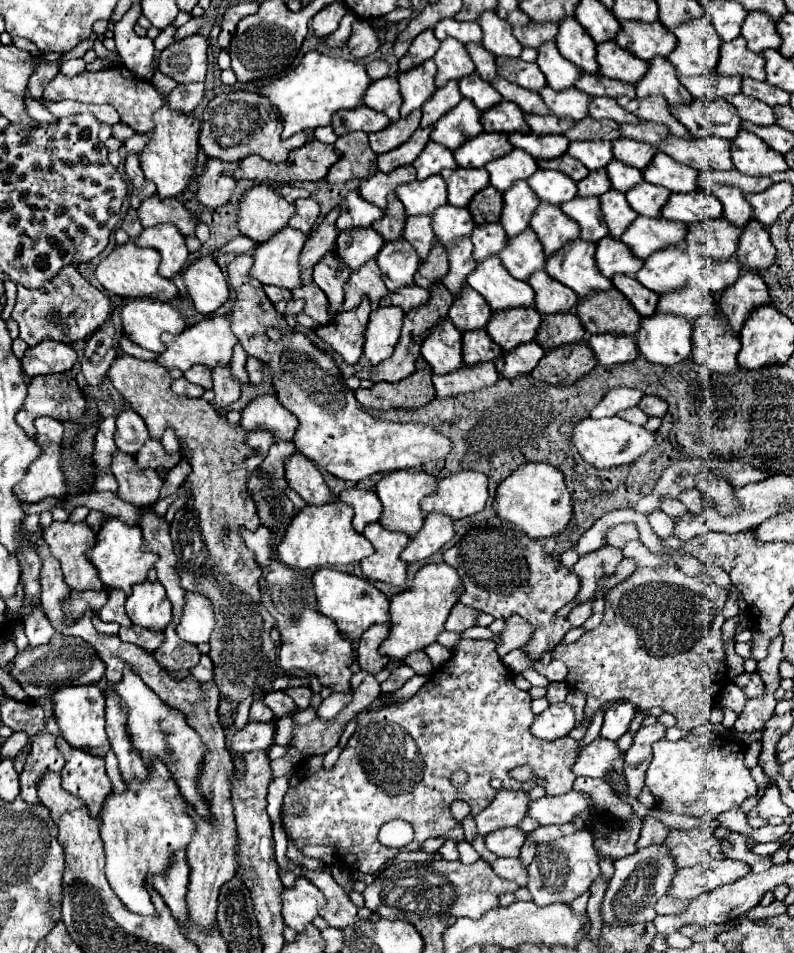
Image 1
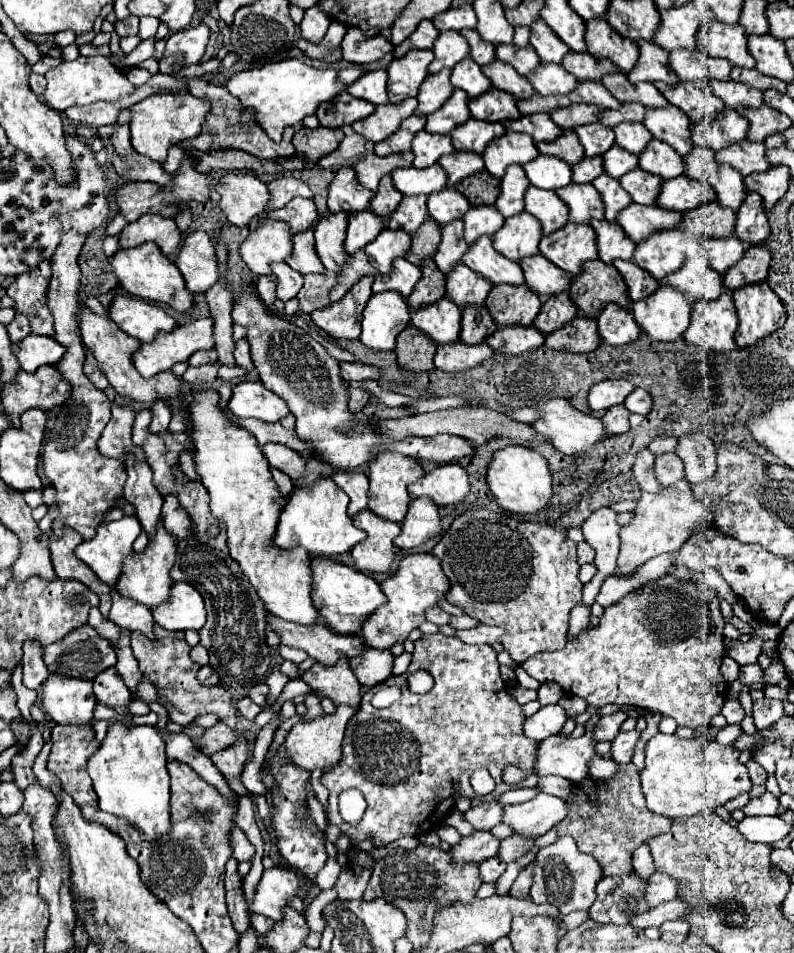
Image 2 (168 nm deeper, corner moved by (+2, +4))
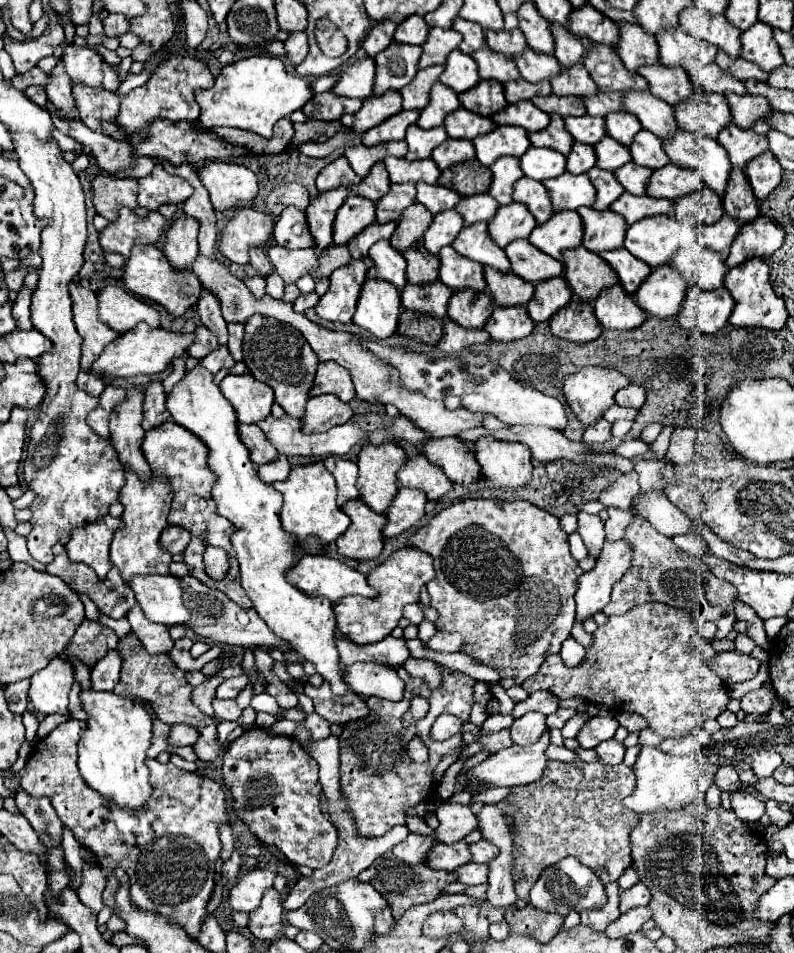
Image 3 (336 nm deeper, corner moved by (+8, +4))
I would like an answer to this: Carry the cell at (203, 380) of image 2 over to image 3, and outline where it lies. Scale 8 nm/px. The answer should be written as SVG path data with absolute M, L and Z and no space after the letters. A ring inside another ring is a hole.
M224 346L224 348L216 348L216 350L212 350L202 362L200 362L206 370L210 370L212 374L216 374L220 368L232 368L236 362L232 360L232 354L228 352L228 346Z

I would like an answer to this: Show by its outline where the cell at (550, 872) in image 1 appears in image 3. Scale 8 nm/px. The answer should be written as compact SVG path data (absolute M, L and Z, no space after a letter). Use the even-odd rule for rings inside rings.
M568 856L542 872L538 882L530 890L530 902L532 902L532 906L536 906L540 910L568 916L570 912L602 908L606 904L606 892L604 892L602 880L588 866L584 866L578 860L574 860L572 856Z

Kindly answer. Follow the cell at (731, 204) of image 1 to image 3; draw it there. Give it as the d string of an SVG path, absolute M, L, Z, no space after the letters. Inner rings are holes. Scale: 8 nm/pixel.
M678 128L676 136L672 136L672 140L662 140L662 144L670 162L698 170L706 184L722 196L732 164L728 164L728 154L716 144L716 140L710 136L692 136Z

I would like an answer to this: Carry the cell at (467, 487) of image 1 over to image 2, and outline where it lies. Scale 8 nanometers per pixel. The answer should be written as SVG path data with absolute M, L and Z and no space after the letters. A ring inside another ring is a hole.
M446 464L424 474L422 480L410 484L408 492L414 498L426 496L434 500L438 506L460 504L470 494L468 472L458 464Z

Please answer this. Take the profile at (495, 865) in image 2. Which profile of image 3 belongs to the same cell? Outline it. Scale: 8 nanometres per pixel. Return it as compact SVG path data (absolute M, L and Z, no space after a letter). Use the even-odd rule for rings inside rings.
M464 864L456 870L458 874L458 882L466 884L466 886L476 886L476 884L484 884L488 880L488 864Z

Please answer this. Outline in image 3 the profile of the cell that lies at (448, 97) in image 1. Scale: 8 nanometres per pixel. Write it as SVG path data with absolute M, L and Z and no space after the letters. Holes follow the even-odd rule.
M430 66L424 70L418 70L414 80L400 90L402 106L404 110L422 110L430 100L430 88L444 72L444 66Z

